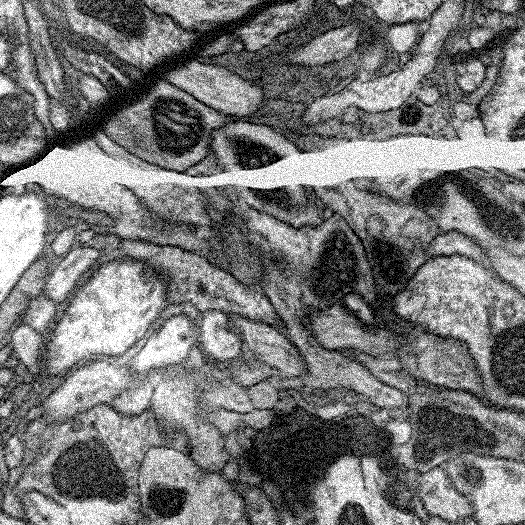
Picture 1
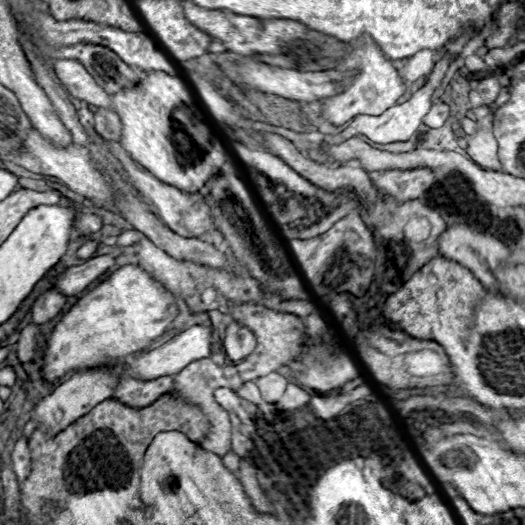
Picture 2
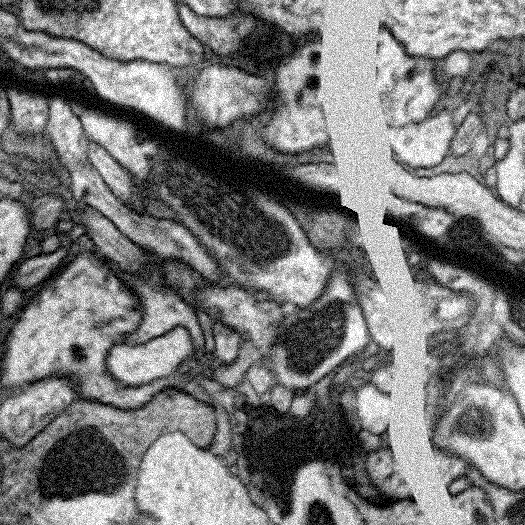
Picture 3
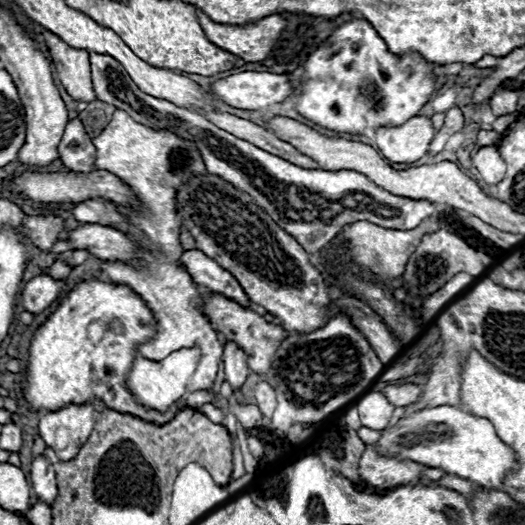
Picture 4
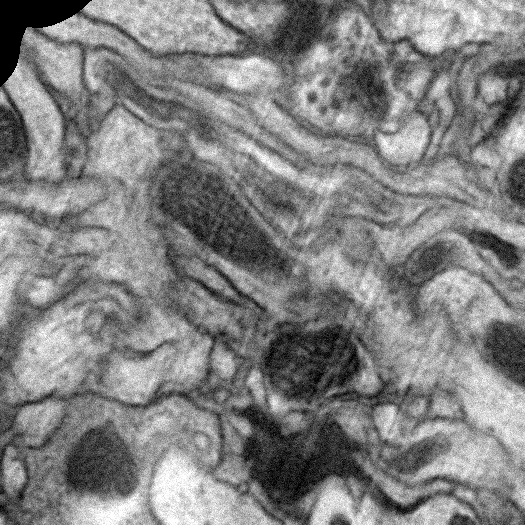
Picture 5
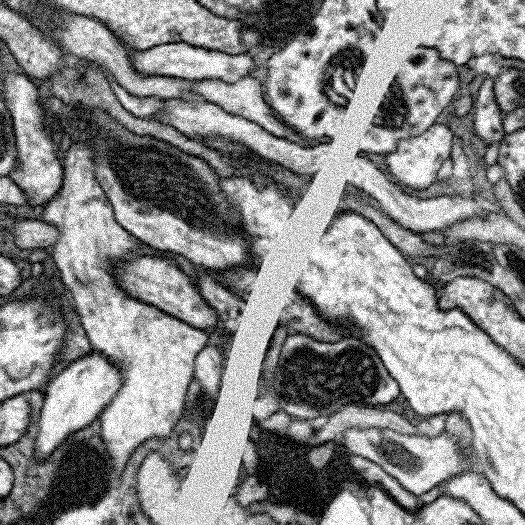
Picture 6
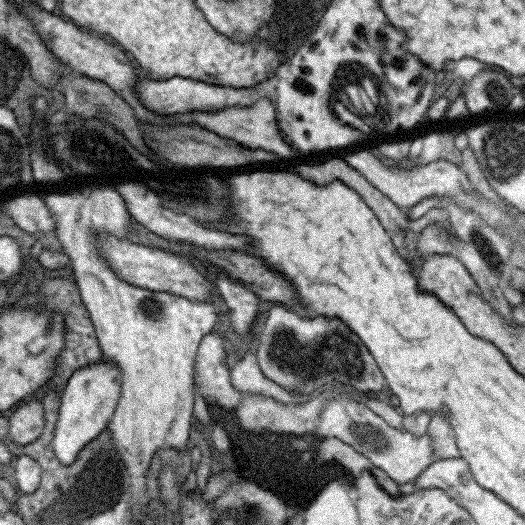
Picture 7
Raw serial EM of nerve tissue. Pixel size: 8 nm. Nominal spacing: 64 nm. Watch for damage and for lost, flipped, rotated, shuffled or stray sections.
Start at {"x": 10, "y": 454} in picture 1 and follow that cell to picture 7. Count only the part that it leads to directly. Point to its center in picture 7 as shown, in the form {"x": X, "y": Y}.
{"x": 28, "y": 471}

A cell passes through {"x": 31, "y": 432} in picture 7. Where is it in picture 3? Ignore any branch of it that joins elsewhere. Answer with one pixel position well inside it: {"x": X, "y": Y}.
{"x": 19, "y": 419}

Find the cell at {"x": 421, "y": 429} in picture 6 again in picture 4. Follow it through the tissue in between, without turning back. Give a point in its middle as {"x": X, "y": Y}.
{"x": 403, "y": 395}

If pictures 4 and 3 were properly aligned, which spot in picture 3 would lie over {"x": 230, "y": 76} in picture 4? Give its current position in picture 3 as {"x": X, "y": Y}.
{"x": 197, "y": 65}

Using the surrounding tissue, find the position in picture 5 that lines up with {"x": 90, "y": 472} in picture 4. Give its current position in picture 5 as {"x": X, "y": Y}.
{"x": 63, "y": 454}

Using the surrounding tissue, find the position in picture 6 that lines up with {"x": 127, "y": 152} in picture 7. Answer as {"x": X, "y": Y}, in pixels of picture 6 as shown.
{"x": 109, "y": 121}

